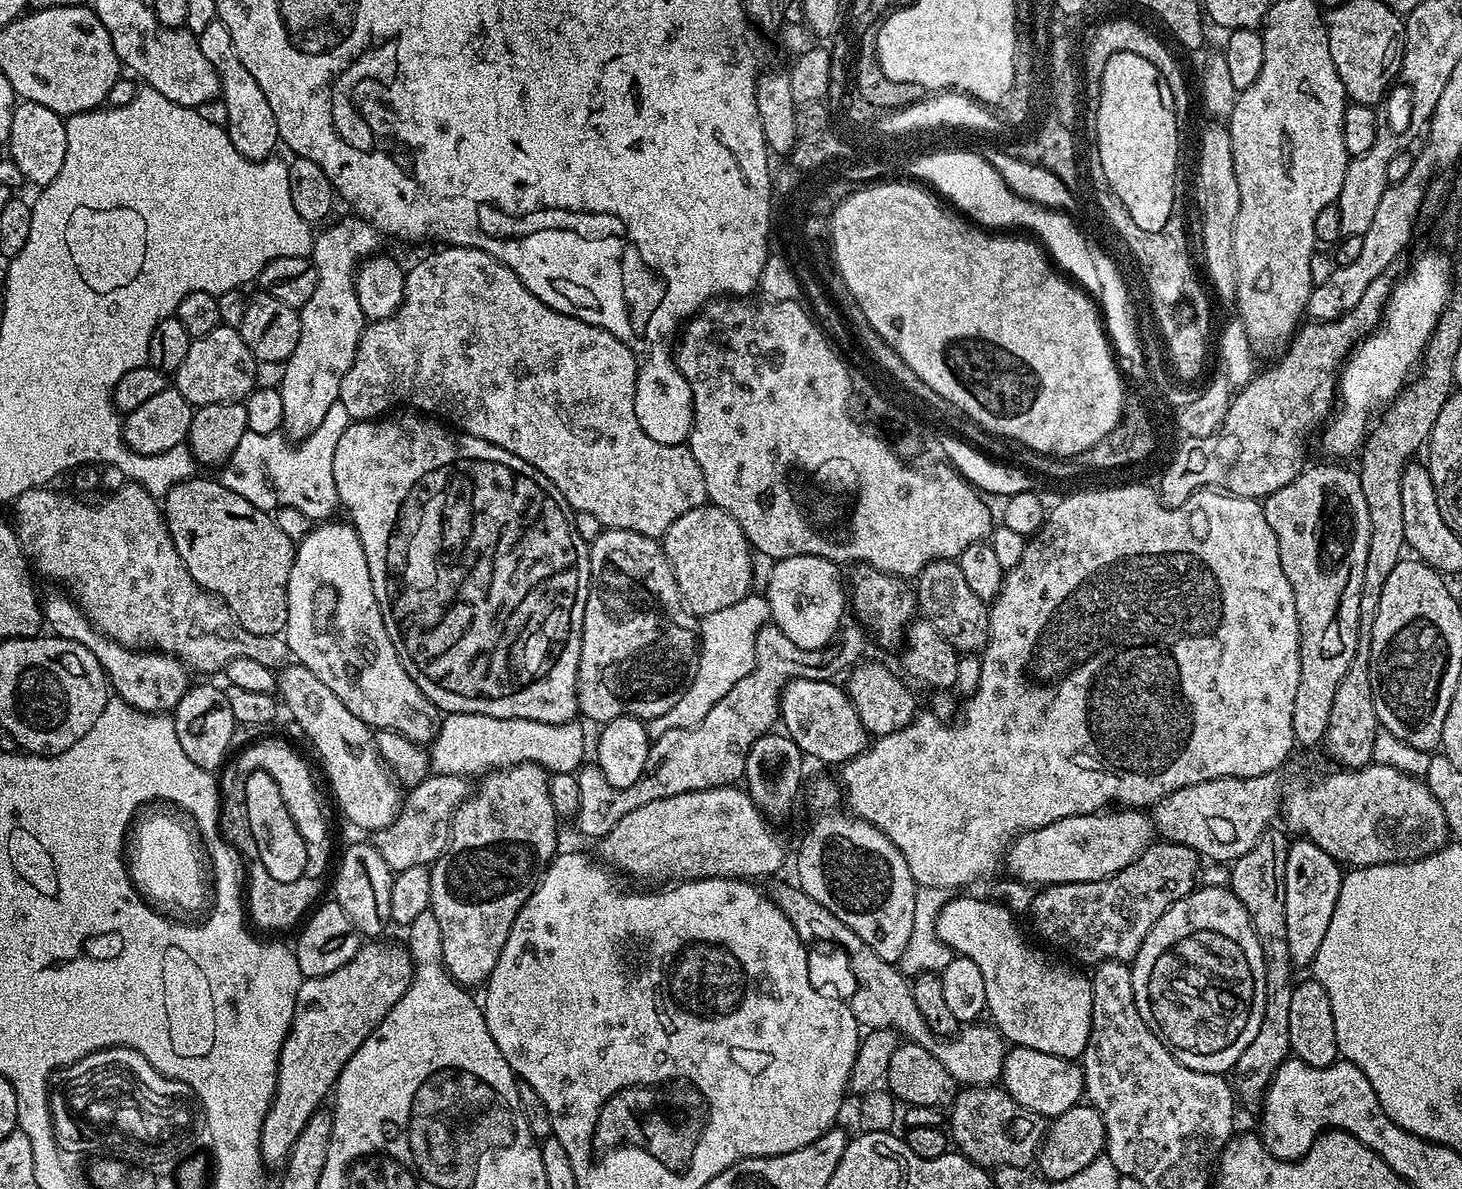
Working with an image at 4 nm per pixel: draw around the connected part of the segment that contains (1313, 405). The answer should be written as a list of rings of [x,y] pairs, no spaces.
[[[1385,274],[1378,278],[1374,278],[1374,282],[1370,282],[1370,287],[1366,289],[1366,294],[1362,294],[1362,298],[1358,302],[1358,306],[1354,306],[1354,310],[1350,310],[1342,318],[1338,318],[1337,320],[1317,320],[1315,322],[1305,323],[1287,345],[1286,351],[1283,353],[1285,356],[1282,357],[1277,364],[1270,365],[1265,372],[1263,372],[1263,370],[1257,371],[1255,375],[1253,375],[1252,379],[1249,380],[1247,384],[1243,385],[1235,395],[1233,395],[1232,401],[1228,404],[1228,413],[1226,414],[1226,418],[1221,422],[1218,426],[1218,430],[1214,434],[1210,434],[1209,436],[1193,436],[1185,439],[1183,441],[1184,445],[1181,443],[1179,447],[1175,449],[1177,452],[1173,454],[1172,461],[1168,464],[1168,469],[1161,474],[1160,484],[1158,483],[1158,495],[1161,502],[1163,502],[1167,508],[1181,508],[1181,506],[1183,506],[1184,503],[1186,503],[1187,500],[1196,492],[1202,492],[1208,489],[1228,492],[1231,496],[1241,496],[1247,500],[1263,501],[1265,496],[1274,494],[1274,490],[1282,490],[1282,486],[1286,486],[1293,478],[1296,477],[1296,475],[1304,471],[1306,467],[1306,461],[1304,461],[1304,443],[1307,442],[1308,435],[1310,435],[1316,427],[1317,431],[1317,429],[1319,429],[1321,425],[1329,419],[1330,413],[1333,411],[1334,405],[1337,403],[1338,377],[1341,368],[1344,367],[1344,361],[1348,358],[1348,353],[1351,352],[1365,336],[1370,336],[1376,331],[1376,325],[1380,323],[1384,315],[1384,307],[1388,304],[1388,296],[1392,293],[1394,280],[1393,277],[1390,277],[1391,275]]]

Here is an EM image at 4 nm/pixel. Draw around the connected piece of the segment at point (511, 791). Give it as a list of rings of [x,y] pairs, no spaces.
[[[520,764],[489,771],[483,779],[485,780],[477,788],[475,785],[474,791],[468,799],[462,801],[458,806],[458,810],[452,819],[452,829],[448,835],[448,848],[430,865],[430,909],[433,916],[437,918],[441,930],[440,958],[448,973],[452,975],[453,980],[469,990],[475,989],[475,984],[483,985],[491,978],[494,966],[498,962],[502,950],[508,944],[510,926],[514,926],[514,918],[518,918],[518,910],[522,910],[522,906],[530,898],[530,894],[544,876],[544,871],[551,866],[558,855],[558,847],[556,848],[558,817],[554,810],[554,802],[550,802],[549,771],[538,764]]]

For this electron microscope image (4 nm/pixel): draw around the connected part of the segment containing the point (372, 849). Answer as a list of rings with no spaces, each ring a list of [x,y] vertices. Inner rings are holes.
[[[375,843],[352,844],[344,852],[340,860],[340,869],[336,872],[336,893],[334,899],[342,910],[346,910],[346,918],[355,926],[356,931],[364,938],[380,938],[384,927],[389,927],[390,888],[393,870],[386,866],[386,858],[378,854]]]

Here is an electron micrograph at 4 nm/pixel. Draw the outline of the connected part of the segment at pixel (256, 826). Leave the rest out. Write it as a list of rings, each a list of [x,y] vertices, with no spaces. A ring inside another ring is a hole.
[[[262,770],[247,773],[244,779],[244,816],[248,819],[248,828],[252,831],[254,851],[262,858],[270,878],[277,882],[294,882],[305,876],[306,842],[300,840],[298,826],[292,824],[286,810],[286,801],[278,791],[278,782]]]

